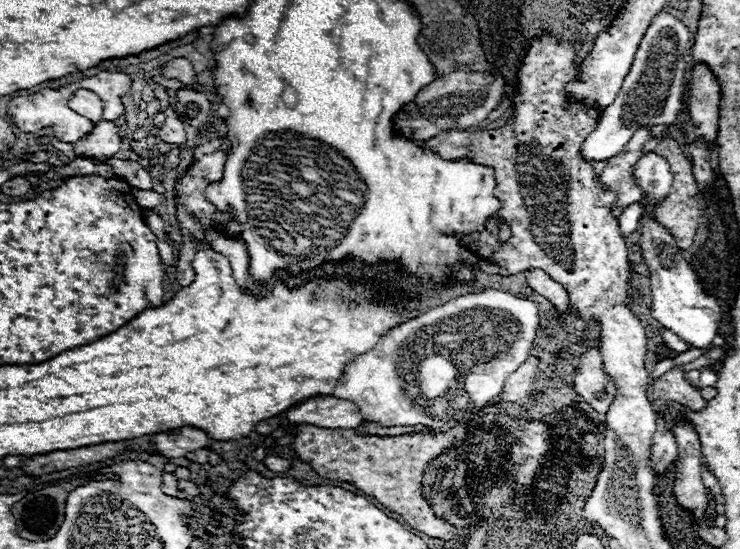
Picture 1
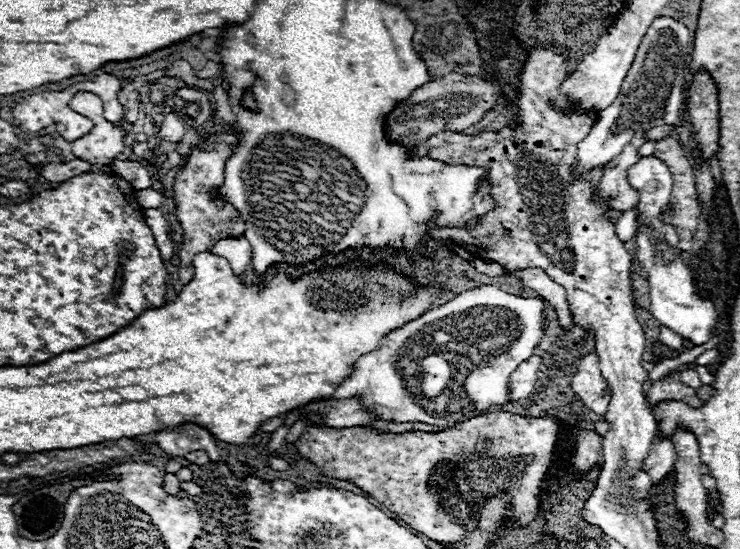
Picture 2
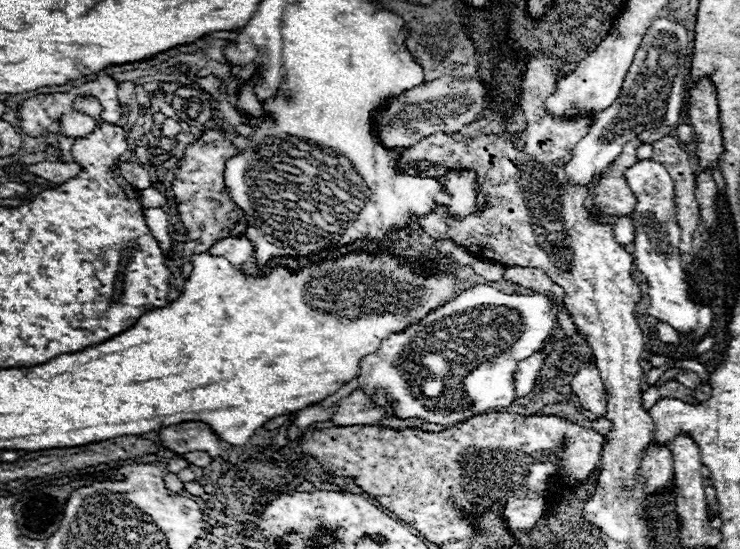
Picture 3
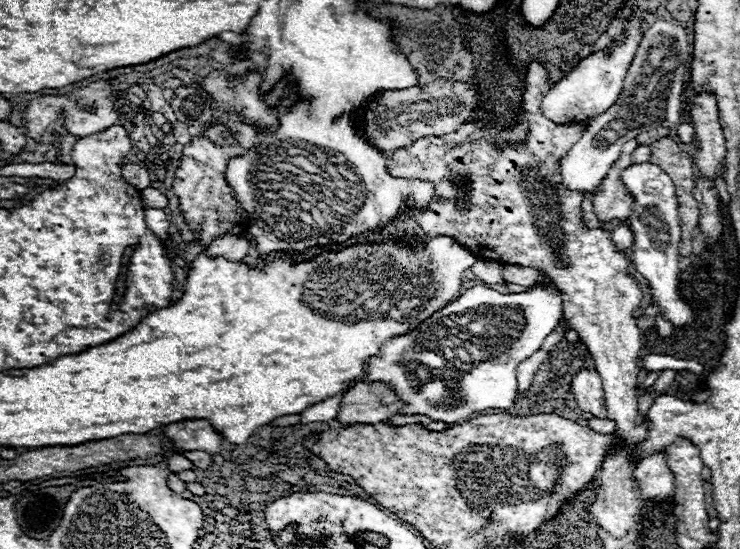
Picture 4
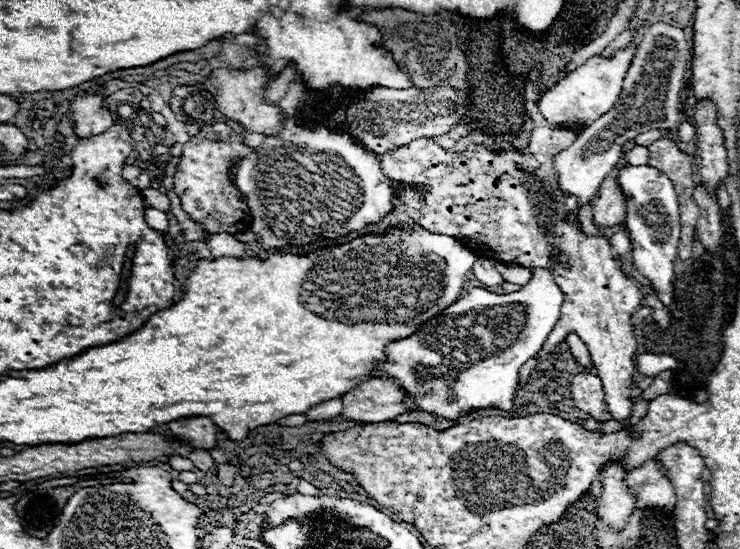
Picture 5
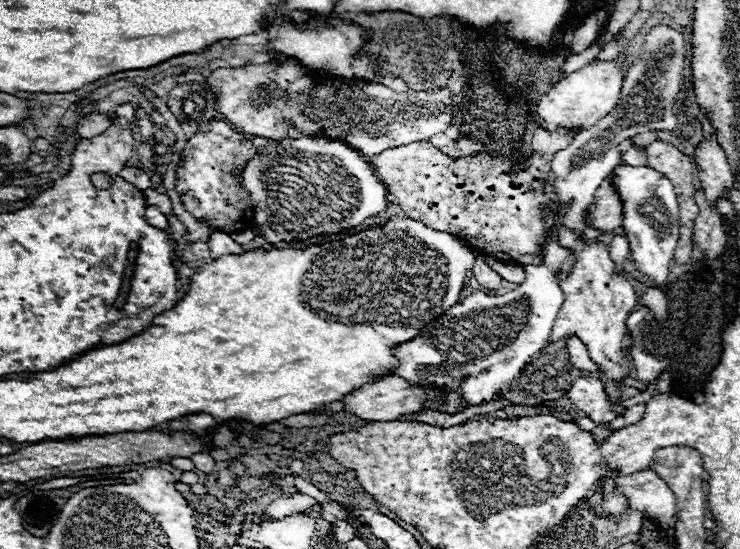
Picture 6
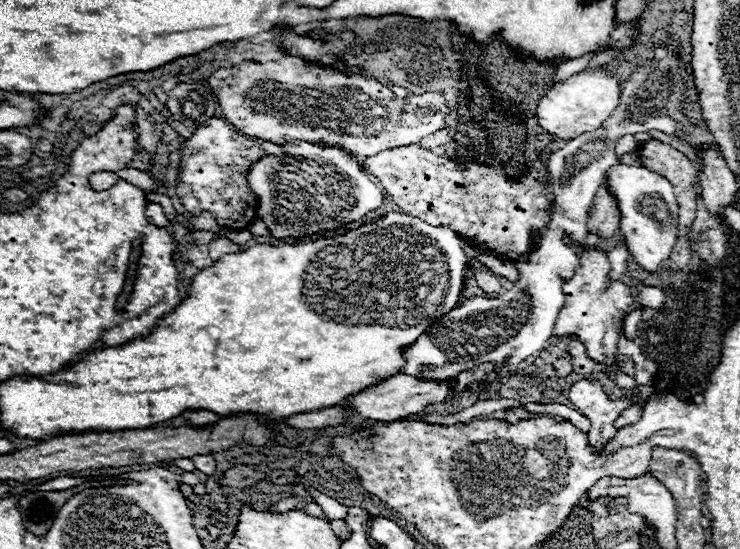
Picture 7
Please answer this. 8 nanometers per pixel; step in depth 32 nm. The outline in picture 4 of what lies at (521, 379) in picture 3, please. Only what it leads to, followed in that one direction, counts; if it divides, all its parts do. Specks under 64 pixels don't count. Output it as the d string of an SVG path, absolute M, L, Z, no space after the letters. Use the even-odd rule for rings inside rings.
M558 324L558 332L552 332L550 338L544 340L542 348L538 352L520 363L516 373L518 392L525 392L530 388L533 377L539 370L539 366L548 358L552 346L556 342L560 342L562 336L564 336L564 328L562 328L562 324Z

